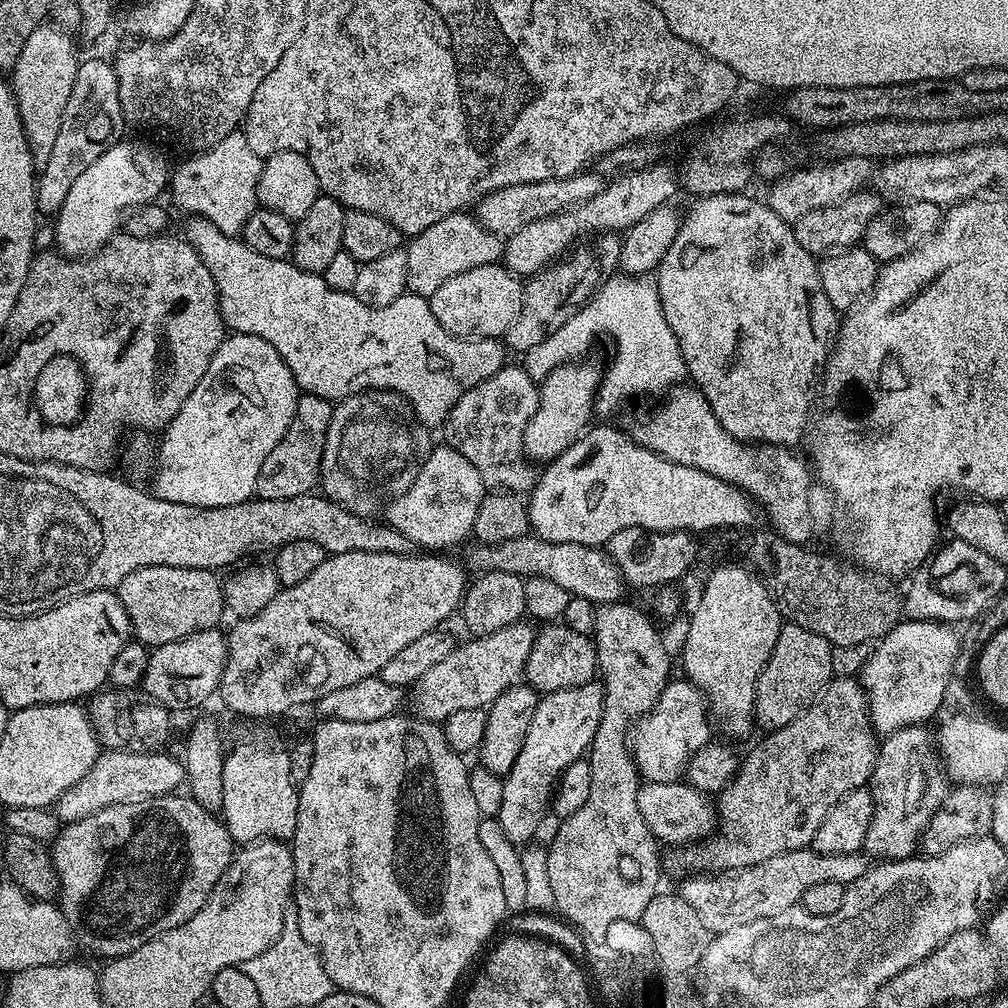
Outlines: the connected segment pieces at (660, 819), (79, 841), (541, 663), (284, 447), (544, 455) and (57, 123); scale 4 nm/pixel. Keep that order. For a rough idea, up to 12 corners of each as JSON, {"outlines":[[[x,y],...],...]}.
{"outlines":[[[644,782],[638,811],[661,845],[718,827],[715,803],[686,782]],[[191,795],[51,841],[75,943],[103,958],[194,918],[232,865]],[[562,622],[537,631],[523,679],[537,693],[597,676],[592,636]],[[297,395],[294,418],[258,470],[256,496],[319,485],[331,400]],[[591,359],[539,385],[529,460],[555,460],[589,427],[602,379]],[[39,24],[10,70],[32,151],[43,166],[74,90],[76,44]]]}

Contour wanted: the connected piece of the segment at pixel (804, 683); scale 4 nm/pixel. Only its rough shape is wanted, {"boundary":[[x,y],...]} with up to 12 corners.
{"boundary":[[781,623],[755,723],[801,716],[833,679],[833,645]]}

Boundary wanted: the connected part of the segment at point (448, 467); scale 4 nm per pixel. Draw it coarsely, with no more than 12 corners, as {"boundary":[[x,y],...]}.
{"boundary":[[433,447],[386,520],[414,546],[472,536],[484,479]]}

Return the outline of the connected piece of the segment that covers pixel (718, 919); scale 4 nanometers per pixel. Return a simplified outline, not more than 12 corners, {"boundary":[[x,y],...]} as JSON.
{"boundary":[[807,847],[678,895],[715,934],[797,907],[817,882],[862,878],[869,857]]}

